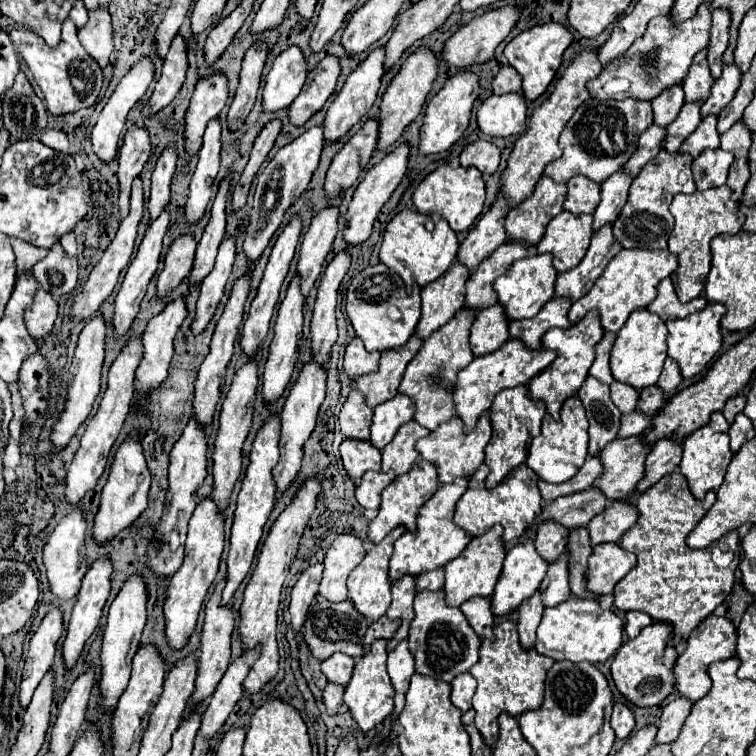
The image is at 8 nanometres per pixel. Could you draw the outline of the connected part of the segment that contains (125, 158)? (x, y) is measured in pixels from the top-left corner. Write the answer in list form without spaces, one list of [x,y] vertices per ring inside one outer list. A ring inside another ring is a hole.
[[[145,129],[127,131],[123,147],[119,149],[119,219],[123,219],[129,211],[129,193],[133,179],[141,173],[143,165],[151,155],[151,141]]]

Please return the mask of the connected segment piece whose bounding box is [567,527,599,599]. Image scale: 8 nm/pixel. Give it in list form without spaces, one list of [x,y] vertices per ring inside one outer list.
[[[577,527],[577,529],[571,529],[571,531],[569,531],[567,551],[569,551],[569,587],[571,587],[571,593],[573,593],[573,595],[577,595],[577,597],[595,597],[595,599],[599,599],[597,595],[591,595],[591,593],[585,589],[587,559],[589,559],[589,555],[591,555],[589,535],[587,535],[587,529],[585,529],[585,527]]]

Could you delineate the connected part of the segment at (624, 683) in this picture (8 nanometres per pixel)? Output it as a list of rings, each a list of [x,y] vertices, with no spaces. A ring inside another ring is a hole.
[[[627,611],[625,631],[631,641],[623,643],[615,653],[611,663],[611,677],[617,691],[637,707],[659,705],[675,689],[673,665],[677,661],[677,651],[667,645],[671,639],[671,627],[667,623],[653,623],[651,617],[643,611]],[[641,631],[641,633],[639,633]],[[635,637],[635,639],[633,639]]]

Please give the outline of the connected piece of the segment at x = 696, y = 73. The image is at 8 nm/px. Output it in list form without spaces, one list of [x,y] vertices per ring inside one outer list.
[[[699,51],[693,59],[693,65],[689,69],[689,75],[685,77],[683,91],[685,91],[685,103],[697,103],[705,101],[711,93],[713,79],[709,75],[709,65],[707,65],[707,51]]]

